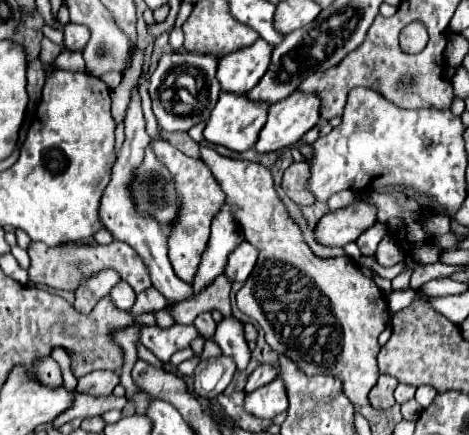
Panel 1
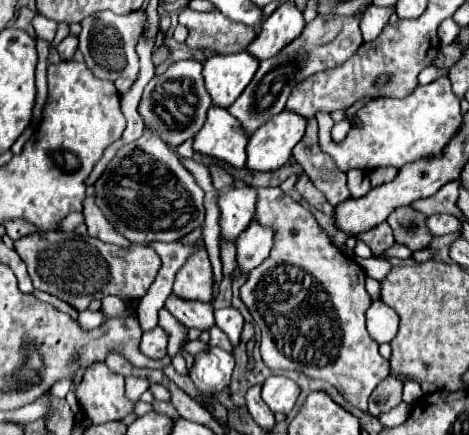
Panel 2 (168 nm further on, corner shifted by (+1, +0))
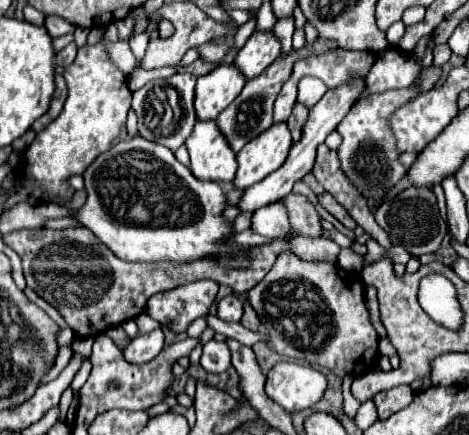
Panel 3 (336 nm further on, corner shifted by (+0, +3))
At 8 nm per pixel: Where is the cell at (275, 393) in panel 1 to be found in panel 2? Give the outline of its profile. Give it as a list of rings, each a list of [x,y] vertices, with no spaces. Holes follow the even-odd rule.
[[[269,376],[263,384],[263,400],[271,408],[271,412],[283,412],[289,414],[297,402],[299,396],[299,386],[285,378],[285,376]]]

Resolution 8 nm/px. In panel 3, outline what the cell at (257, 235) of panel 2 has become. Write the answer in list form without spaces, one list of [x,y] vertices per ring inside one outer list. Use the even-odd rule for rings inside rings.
[[[282,201],[262,207],[252,217],[252,229],[264,237],[284,237],[290,231],[288,211]]]

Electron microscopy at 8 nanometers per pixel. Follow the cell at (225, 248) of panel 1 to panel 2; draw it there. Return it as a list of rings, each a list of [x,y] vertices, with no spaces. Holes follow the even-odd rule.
[[[225,188],[219,192],[221,240],[235,242],[253,220],[257,192],[253,188]]]

